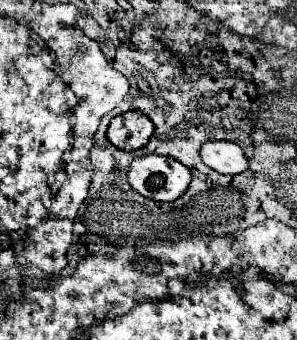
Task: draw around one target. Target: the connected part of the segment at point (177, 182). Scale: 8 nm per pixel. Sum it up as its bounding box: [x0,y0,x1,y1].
[127,154,191,202]

